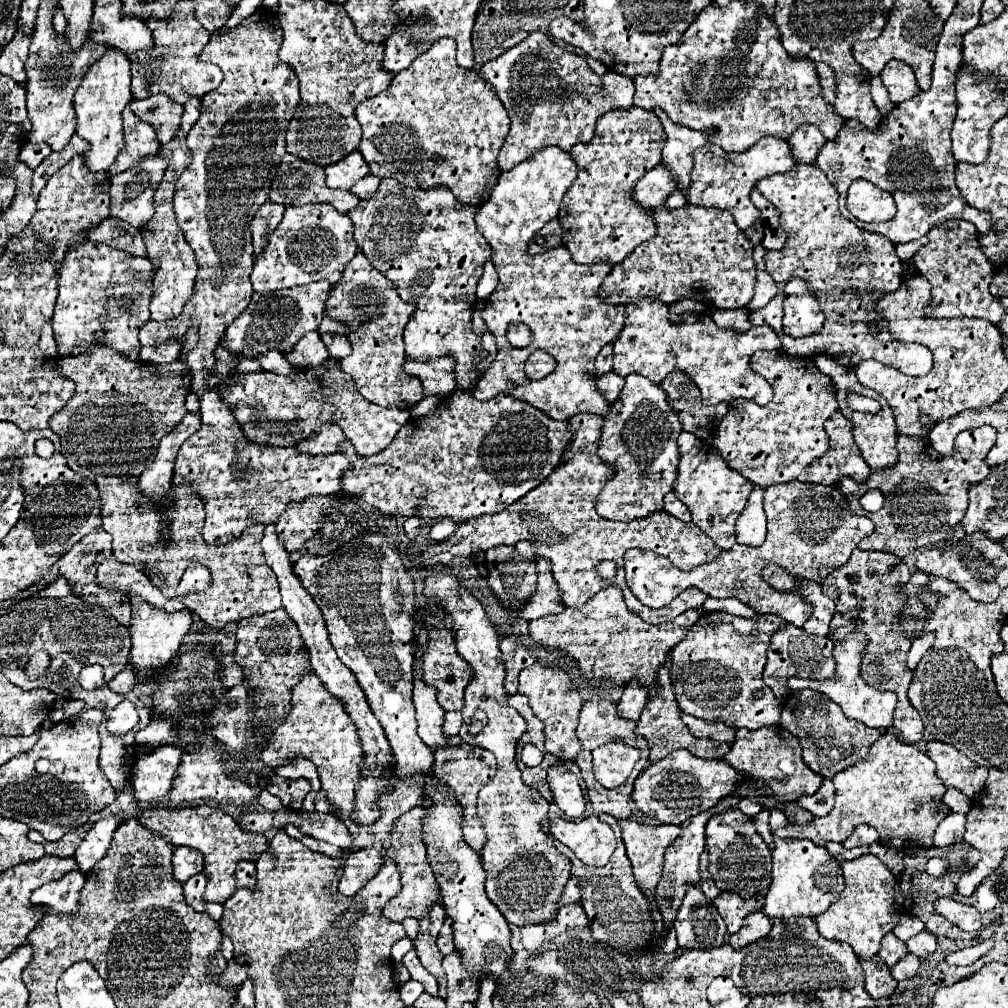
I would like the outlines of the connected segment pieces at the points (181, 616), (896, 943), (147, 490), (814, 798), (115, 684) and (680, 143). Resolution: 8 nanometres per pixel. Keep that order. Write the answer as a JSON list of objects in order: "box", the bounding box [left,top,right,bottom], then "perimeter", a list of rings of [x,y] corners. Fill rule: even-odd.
[{"box":[130,597,192,681],"perimeter":[[[140,597],[130,599],[132,605],[132,619],[130,619],[130,635],[132,635],[132,651],[130,651],[130,663],[134,665],[136,675],[140,681],[152,681],[152,671],[160,671],[172,659],[178,655],[178,649],[184,643],[184,635],[190,631],[192,617],[188,611],[180,613],[164,613],[160,609],[150,607]]]},{"box":[878,933,908,967],"perimeter":[[[888,933],[884,939],[882,939],[882,945],[880,945],[880,951],[878,955],[886,961],[888,967],[892,967],[900,957],[904,957],[908,953],[906,949],[906,943],[900,941],[894,933]]]},{"box":[138,413,200,503],"perimeter":[[[188,413],[180,425],[166,437],[162,437],[158,445],[158,453],[154,463],[142,471],[138,479],[138,491],[148,499],[148,503],[158,501],[160,495],[168,493],[168,487],[172,483],[172,469],[174,469],[174,459],[180,449],[180,445],[200,429],[200,417],[194,413]]]},{"box":[798,781,836,816],"perimeter":[[[824,781],[822,787],[814,795],[806,795],[798,799],[800,807],[810,811],[815,816],[825,816],[834,807],[836,791],[832,781]]]},{"box":[110,665,136,693],"perimeter":[[[128,665],[120,675],[116,675],[116,679],[110,681],[110,689],[114,693],[128,693],[128,691],[132,691],[134,681],[136,681],[136,675],[132,671],[132,665]]]},{"box":[654,107,708,209],"perimeter":[[[654,107],[656,117],[662,121],[666,131],[666,145],[662,151],[662,165],[670,171],[672,179],[678,183],[678,189],[668,195],[666,207],[678,209],[686,205],[684,191],[689,188],[692,167],[694,167],[694,151],[700,149],[708,141],[708,133],[694,131],[674,123],[660,107]]]}]

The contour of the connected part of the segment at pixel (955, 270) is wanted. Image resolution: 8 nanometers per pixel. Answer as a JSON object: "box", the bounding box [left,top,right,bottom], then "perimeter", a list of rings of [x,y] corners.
{"box":[912,221,1004,325],"perimeter":[[[946,221],[942,227],[934,227],[928,233],[928,245],[924,245],[912,259],[920,275],[924,275],[932,285],[932,305],[928,315],[932,319],[952,319],[952,317],[978,317],[992,325],[1000,325],[1004,317],[1004,307],[996,297],[990,295],[988,287],[994,275],[992,265],[978,245],[978,231],[968,221]]]}

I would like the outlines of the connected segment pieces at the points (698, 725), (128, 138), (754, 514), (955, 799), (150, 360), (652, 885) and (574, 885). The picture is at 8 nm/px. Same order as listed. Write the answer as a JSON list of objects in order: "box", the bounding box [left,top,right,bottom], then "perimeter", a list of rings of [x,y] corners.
[{"box":[684,715,736,743],"perimeter":[[[686,715],[684,723],[694,737],[714,739],[714,741],[722,741],[722,743],[734,743],[734,739],[736,739],[736,729],[732,729],[724,723],[718,723],[718,721],[700,721],[700,719]]]},{"box":[108,107,160,175],"perimeter":[[[126,107],[126,111],[122,113],[122,121],[124,121],[126,147],[116,157],[116,163],[108,169],[110,175],[118,175],[118,173],[126,171],[130,165],[140,163],[146,155],[154,155],[160,149],[160,143],[156,141],[156,135],[154,135],[154,129],[148,123],[140,121],[130,111],[130,107]]]},{"box":[736,487,766,547],"perimeter":[[[754,487],[742,515],[738,517],[736,543],[740,543],[740,545],[758,547],[760,543],[764,543],[766,515],[764,515],[764,507],[762,507],[762,495],[764,495],[764,489]]]},{"box":[944,789,970,815],"perimeter":[[[948,789],[944,793],[944,803],[954,813],[964,813],[966,815],[970,811],[970,799],[966,795],[962,795],[960,791],[956,791],[956,789]]]},{"box":[139,341,180,365],"perimeter":[[[168,341],[164,345],[142,347],[139,361],[147,364],[160,365],[160,363],[172,363],[178,359],[180,345],[176,341]]]},{"box":[618,819,680,891],"perimeter":[[[632,819],[618,821],[622,839],[632,861],[636,885],[644,891],[656,889],[664,867],[664,849],[680,835],[678,825],[642,825]]]},{"box":[558,879,580,907],"perimeter":[[[570,879],[562,891],[558,907],[568,905],[568,903],[578,903],[578,899],[580,899],[580,883],[578,883],[578,879]]]}]

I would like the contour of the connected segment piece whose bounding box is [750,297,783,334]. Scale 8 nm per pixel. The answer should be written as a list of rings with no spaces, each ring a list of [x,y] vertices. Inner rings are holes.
[[[776,297],[766,305],[762,307],[760,311],[752,311],[750,313],[750,323],[752,325],[768,325],[777,334],[783,331],[783,304],[776,303]]]

